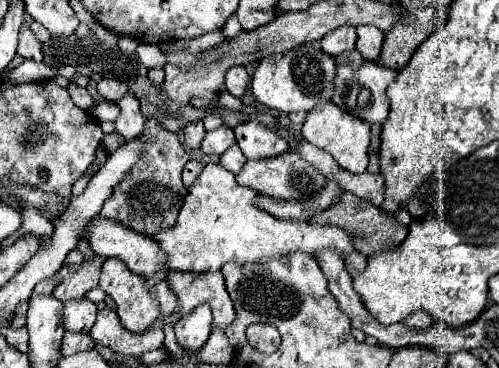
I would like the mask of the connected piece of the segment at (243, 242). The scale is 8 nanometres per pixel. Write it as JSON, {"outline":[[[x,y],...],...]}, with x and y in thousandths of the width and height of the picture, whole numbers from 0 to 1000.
{"outline":[[[417,446],[381,505],[377,543],[361,565],[353,609],[337,625],[317,625],[305,641],[305,652],[317,658],[321,679],[333,690],[333,728],[369,739],[417,739],[441,734],[461,707],[477,717],[505,717],[561,701],[593,679],[633,690],[649,674],[669,674],[689,696],[709,679],[701,641],[685,620],[549,592],[509,560],[513,533],[517,522],[505,511],[477,505],[469,473],[441,457],[441,446]]]}

